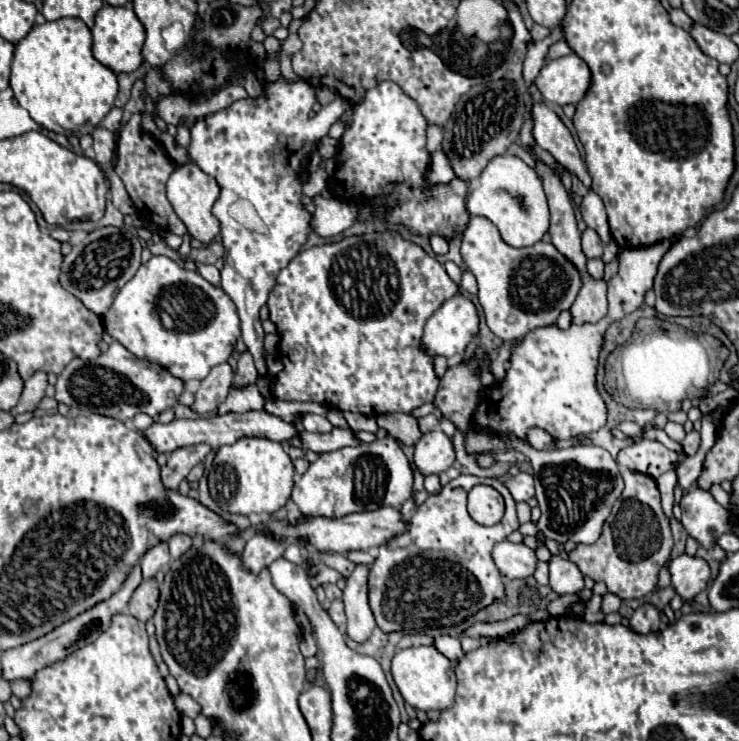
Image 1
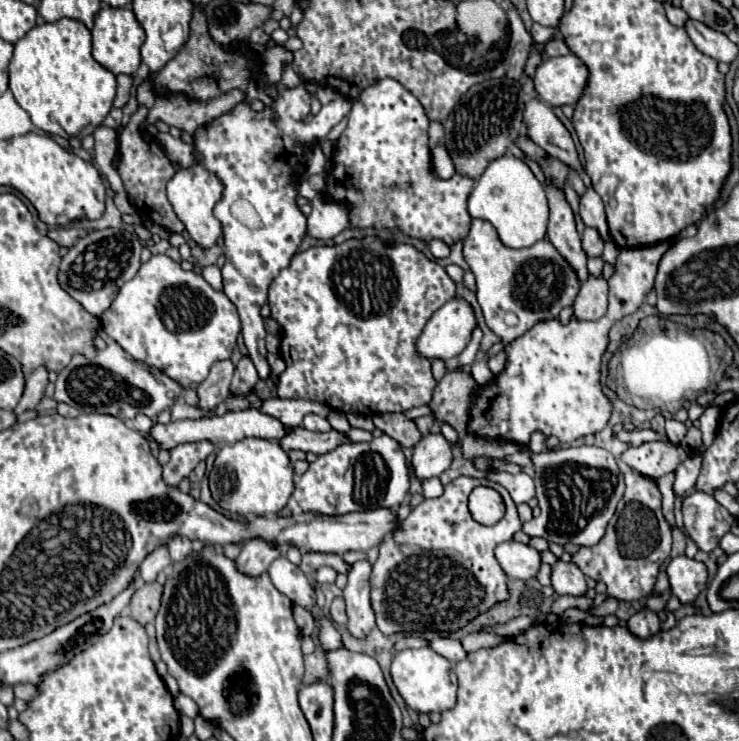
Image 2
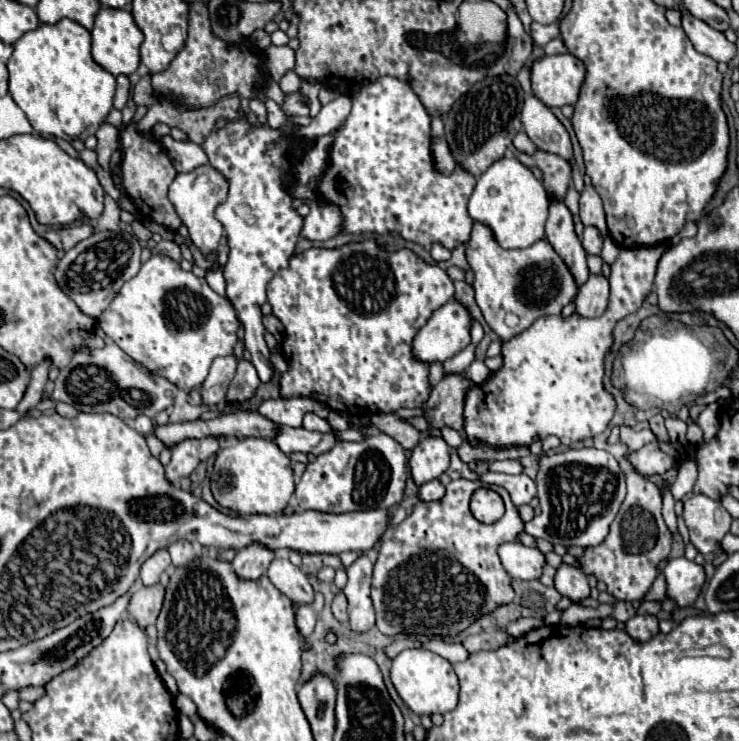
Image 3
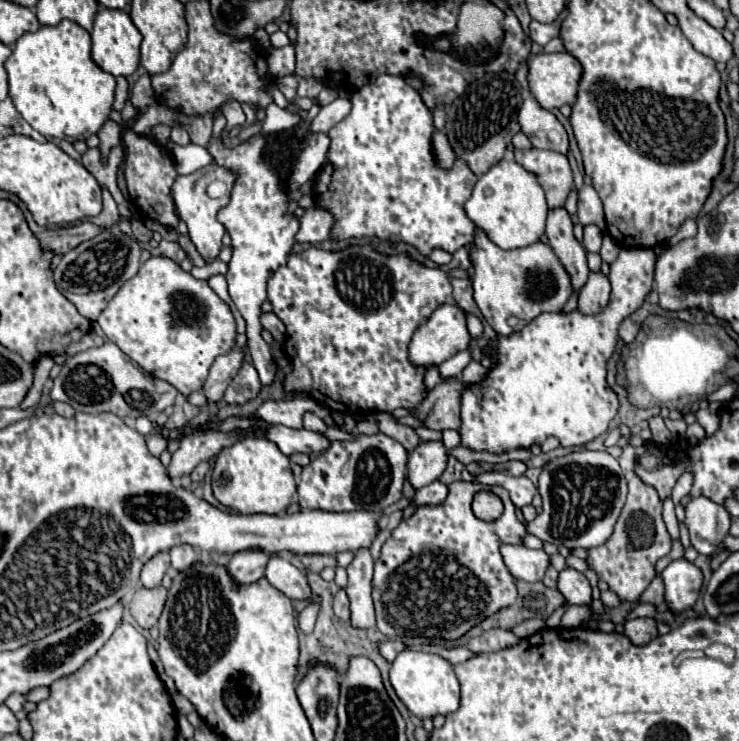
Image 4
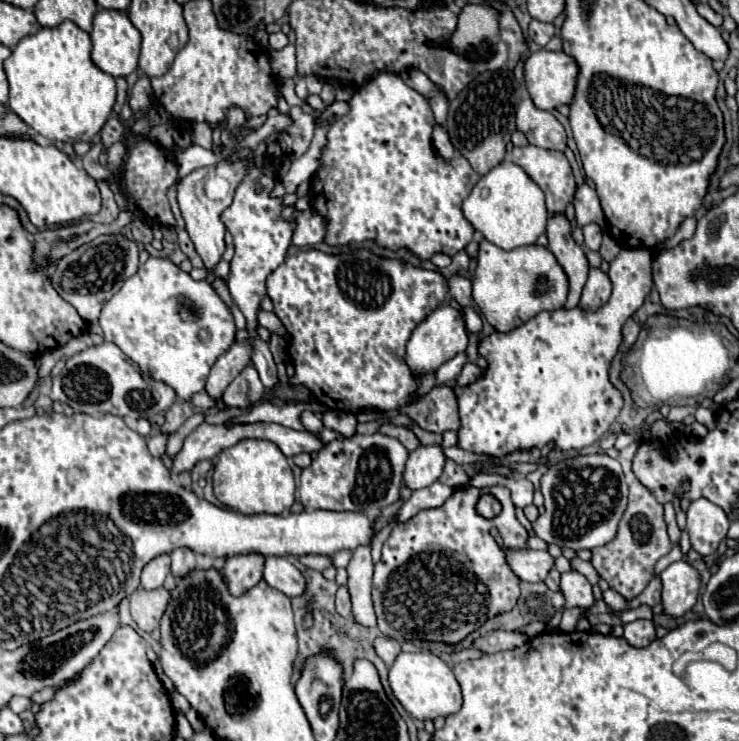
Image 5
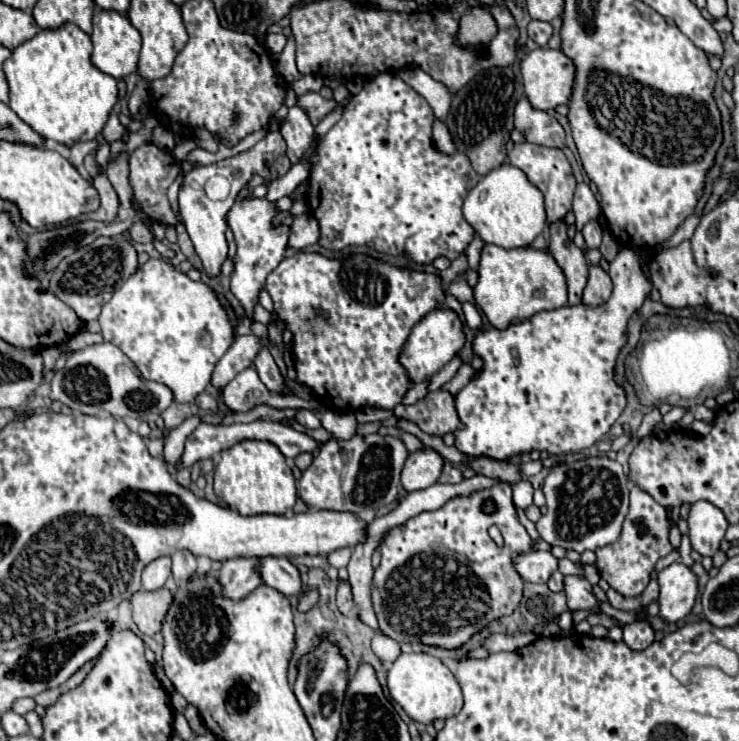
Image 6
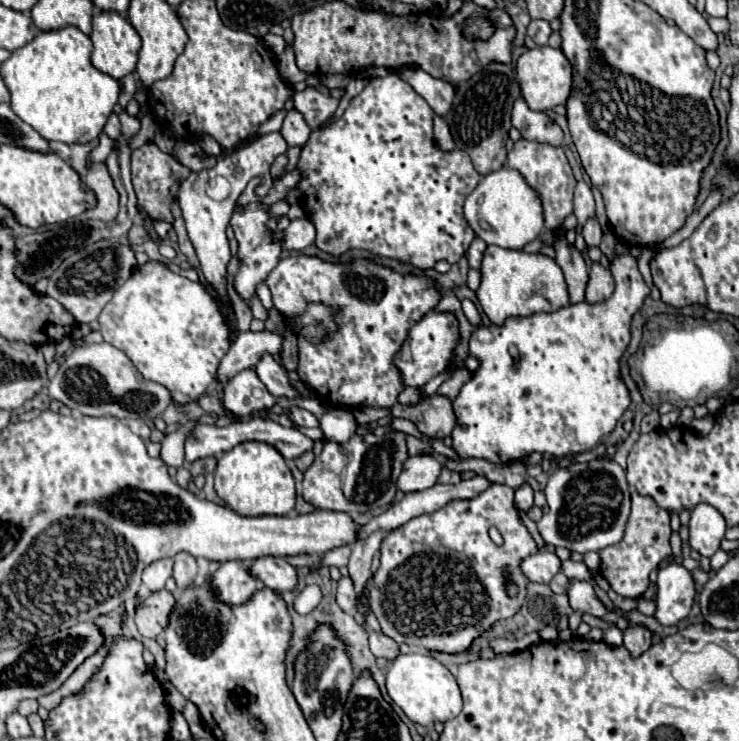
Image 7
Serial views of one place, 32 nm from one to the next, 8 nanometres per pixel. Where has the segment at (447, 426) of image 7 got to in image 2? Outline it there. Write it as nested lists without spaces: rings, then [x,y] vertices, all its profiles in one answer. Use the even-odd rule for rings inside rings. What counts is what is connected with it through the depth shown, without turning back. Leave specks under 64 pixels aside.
[[[454,368],[444,374],[432,396],[430,408],[438,422],[448,422],[460,436],[468,430],[468,410],[472,406],[478,382],[464,368]]]

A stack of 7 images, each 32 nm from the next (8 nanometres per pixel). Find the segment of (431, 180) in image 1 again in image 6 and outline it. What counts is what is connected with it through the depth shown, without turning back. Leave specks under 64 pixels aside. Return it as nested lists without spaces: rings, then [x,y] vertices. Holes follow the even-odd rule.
[[[440,120],[434,122],[434,144],[436,144],[436,148],[438,148],[442,154],[452,156],[452,154],[456,152],[454,144],[452,144],[452,138],[448,136],[448,128],[446,128],[446,124],[440,122]]]

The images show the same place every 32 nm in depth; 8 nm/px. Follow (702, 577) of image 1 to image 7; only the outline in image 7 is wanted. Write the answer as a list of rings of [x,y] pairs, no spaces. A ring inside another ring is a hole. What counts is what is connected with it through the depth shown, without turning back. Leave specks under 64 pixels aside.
[[[670,564],[658,572],[656,584],[656,618],[664,626],[678,624],[694,604],[696,586],[692,574],[682,564]]]

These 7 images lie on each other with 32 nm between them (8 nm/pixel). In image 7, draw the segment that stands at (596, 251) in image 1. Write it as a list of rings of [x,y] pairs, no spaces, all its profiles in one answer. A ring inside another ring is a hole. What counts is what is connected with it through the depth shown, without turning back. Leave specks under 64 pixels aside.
[[[596,218],[588,220],[588,224],[584,224],[584,228],[582,228],[582,236],[584,236],[588,248],[600,244],[600,240],[602,240],[602,228],[600,228],[600,224],[598,224]]]

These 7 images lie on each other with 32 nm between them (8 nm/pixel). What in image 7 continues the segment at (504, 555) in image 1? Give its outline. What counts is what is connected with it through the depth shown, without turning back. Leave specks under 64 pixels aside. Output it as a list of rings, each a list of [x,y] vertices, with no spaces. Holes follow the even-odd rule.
[[[538,550],[536,554],[524,558],[520,562],[522,574],[528,578],[528,582],[544,582],[548,584],[556,572],[560,572],[560,558],[554,552]]]

